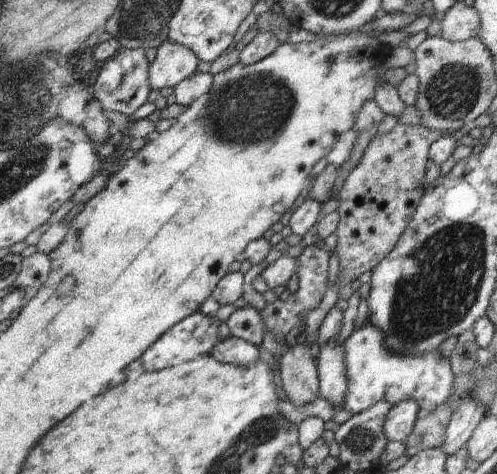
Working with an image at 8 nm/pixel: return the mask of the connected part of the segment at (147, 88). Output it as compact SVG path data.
M142 47L137 49L123 48L115 58L106 61L93 86L93 94L101 101L106 112L121 112L121 114L127 114L127 116L135 114L143 104L149 102L151 90L153 90L153 86L151 86L150 62L147 61L145 49Z

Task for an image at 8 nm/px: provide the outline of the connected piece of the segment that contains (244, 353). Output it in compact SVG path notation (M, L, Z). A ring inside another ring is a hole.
M231 336L224 340L219 340L209 355L221 364L235 366L253 364L259 356L255 345Z

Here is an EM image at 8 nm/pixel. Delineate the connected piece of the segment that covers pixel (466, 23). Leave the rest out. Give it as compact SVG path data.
M454 2L439 22L439 37L449 41L464 41L477 36L479 16L473 7Z

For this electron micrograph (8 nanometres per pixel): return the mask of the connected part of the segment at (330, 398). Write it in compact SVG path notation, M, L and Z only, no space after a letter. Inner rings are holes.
M336 339L329 340L318 351L316 369L319 397L335 410L339 410L347 390L343 368L343 344L339 344Z

